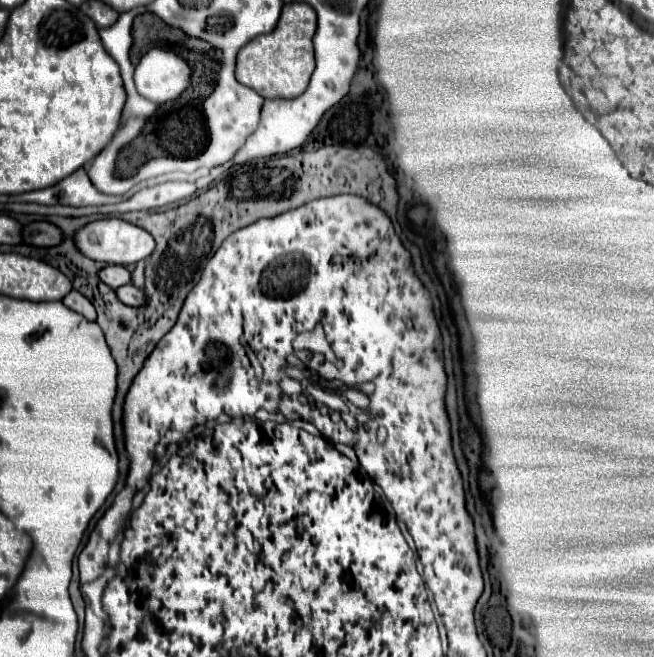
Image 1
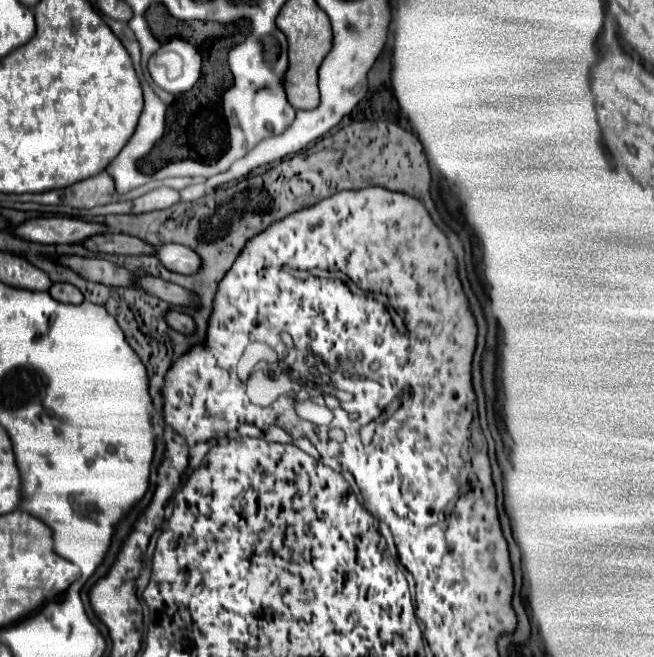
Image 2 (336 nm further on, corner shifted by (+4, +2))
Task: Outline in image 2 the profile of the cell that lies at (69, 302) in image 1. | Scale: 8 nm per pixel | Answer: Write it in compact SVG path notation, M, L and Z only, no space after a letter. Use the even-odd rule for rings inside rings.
M54 283L50 289L50 295L60 301L60 303L72 303L72 305L80 305L84 301L84 295L70 283Z

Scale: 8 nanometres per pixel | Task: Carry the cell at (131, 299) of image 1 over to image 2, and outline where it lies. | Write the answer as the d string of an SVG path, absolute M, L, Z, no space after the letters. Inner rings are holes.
M170 309L170 313L164 313L164 319L168 321L168 327L170 327L170 329L176 329L176 331L180 331L180 333L192 333L192 331L194 331L194 321L192 321L192 317L188 317L188 315L182 313L182 311Z

